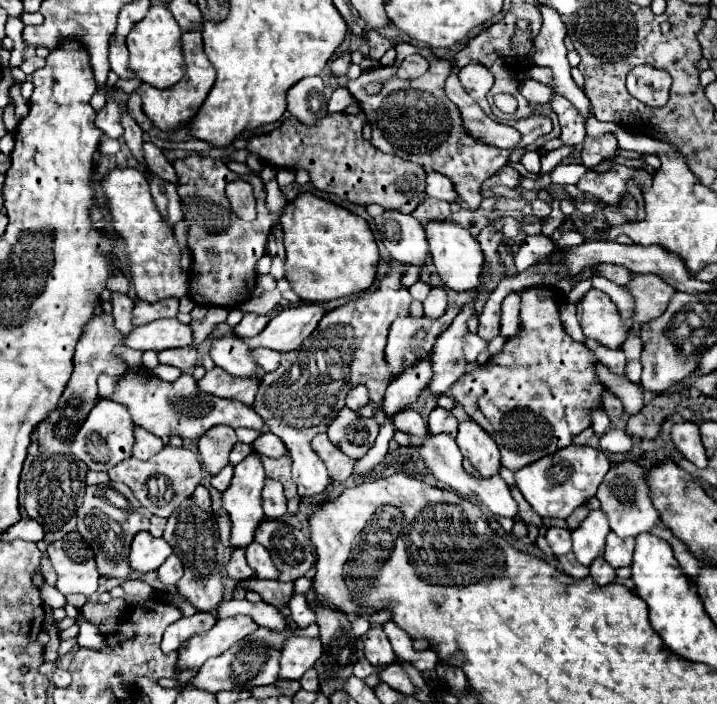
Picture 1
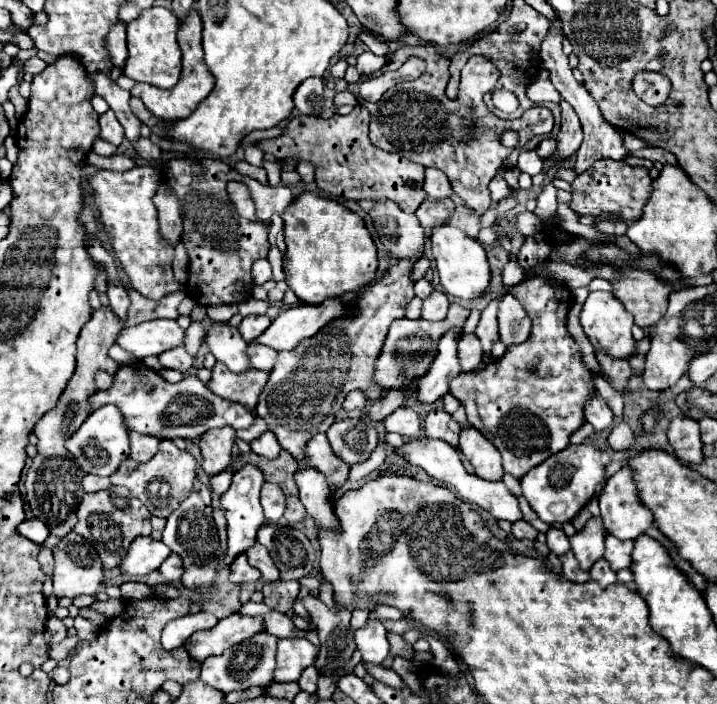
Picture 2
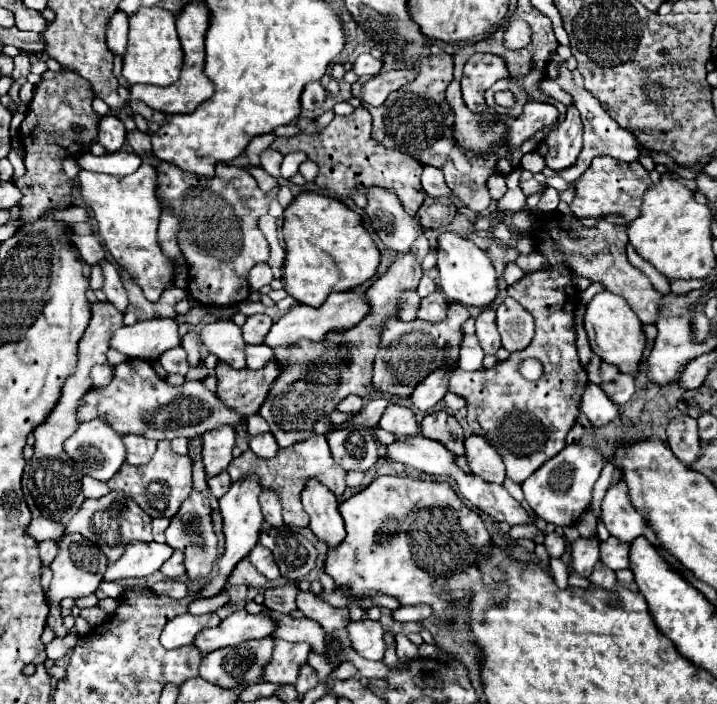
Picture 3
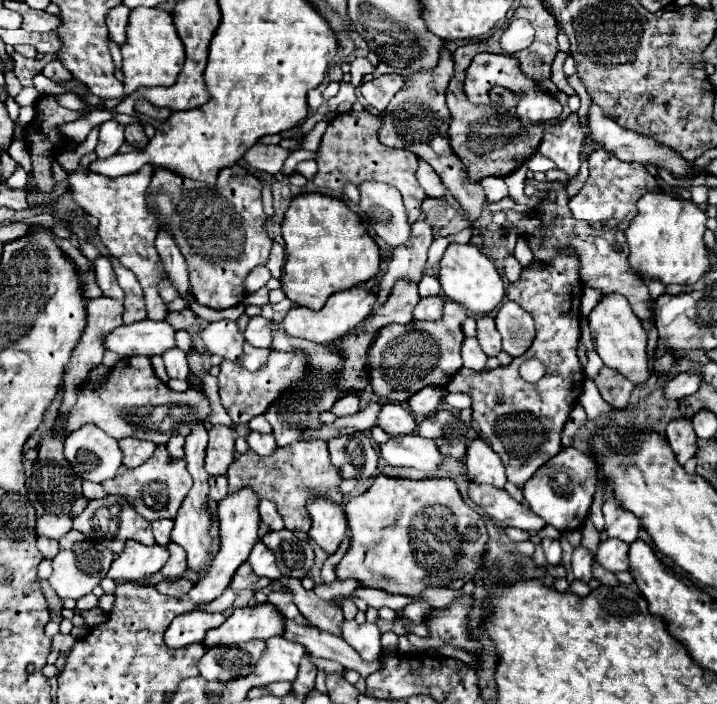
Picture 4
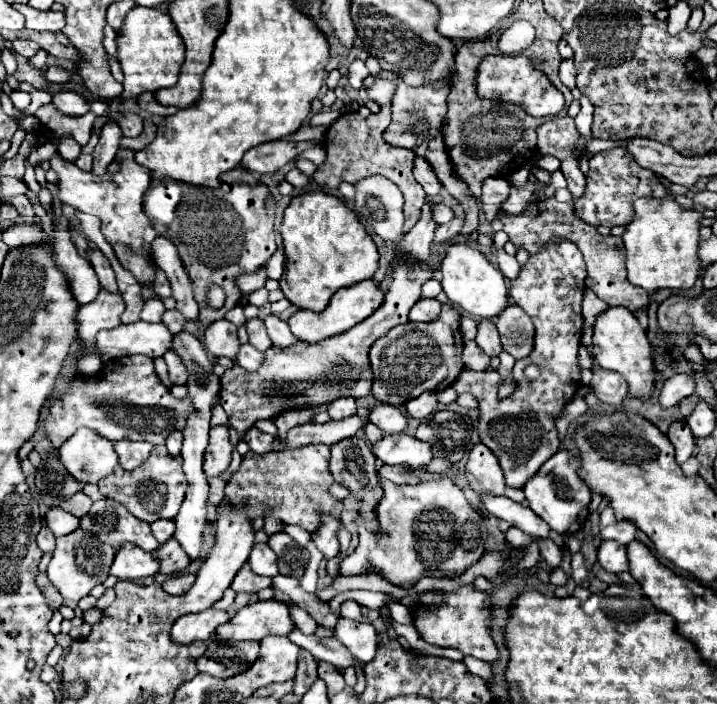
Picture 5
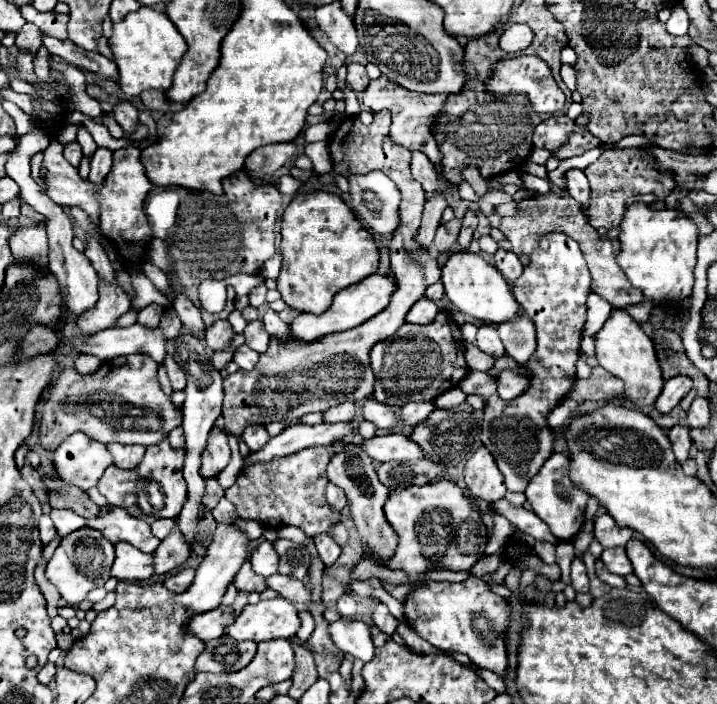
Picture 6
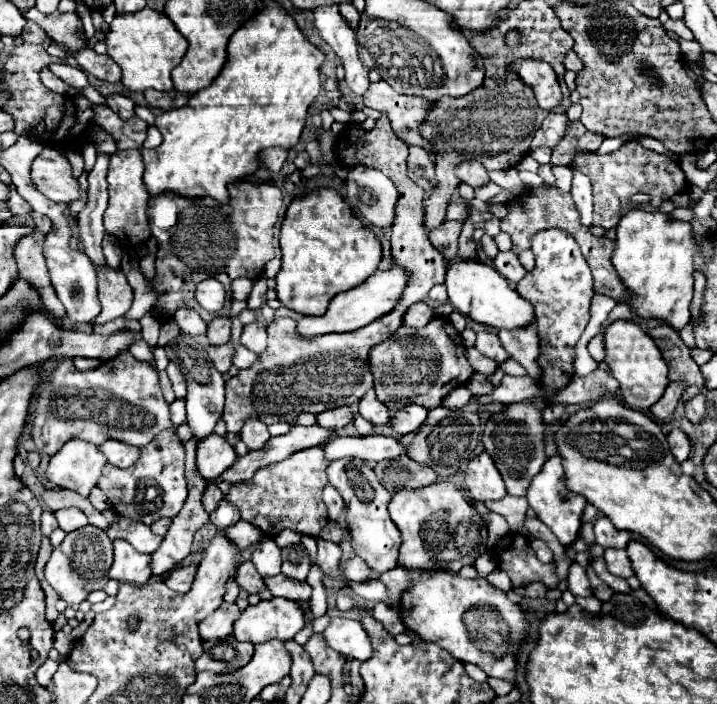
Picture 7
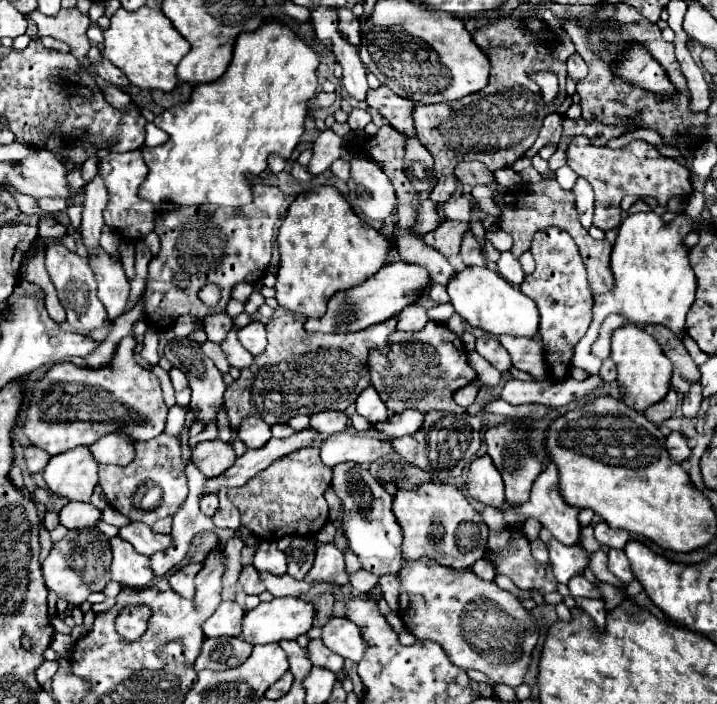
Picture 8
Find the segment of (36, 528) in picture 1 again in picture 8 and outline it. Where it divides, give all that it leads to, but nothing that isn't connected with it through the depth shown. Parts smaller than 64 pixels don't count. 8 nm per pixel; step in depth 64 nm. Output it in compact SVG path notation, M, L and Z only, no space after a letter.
M70 502L60 512L60 522L70 530L96 528L100 520L102 520L102 510L98 510L90 502Z

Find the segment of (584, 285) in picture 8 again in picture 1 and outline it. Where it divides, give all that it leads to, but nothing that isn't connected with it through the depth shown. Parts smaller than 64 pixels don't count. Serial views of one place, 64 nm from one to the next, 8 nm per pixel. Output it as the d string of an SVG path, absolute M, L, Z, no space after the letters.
M530 286L518 292L522 296L522 332L504 344L504 350L492 356L486 370L472 370L456 380L452 396L464 406L470 420L480 424L502 452L502 466L518 472L520 468L572 444L572 438L590 426L590 410L602 402L604 384L594 372L596 356L590 348L574 342L562 322L558 310L558 290L552 286Z

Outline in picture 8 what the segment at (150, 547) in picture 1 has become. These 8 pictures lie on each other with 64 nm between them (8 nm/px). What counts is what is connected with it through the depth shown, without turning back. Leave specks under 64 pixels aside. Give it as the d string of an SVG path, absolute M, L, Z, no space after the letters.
M110 538L112 548L112 580L128 588L146 588L154 578L150 558L138 554L132 544L122 538Z

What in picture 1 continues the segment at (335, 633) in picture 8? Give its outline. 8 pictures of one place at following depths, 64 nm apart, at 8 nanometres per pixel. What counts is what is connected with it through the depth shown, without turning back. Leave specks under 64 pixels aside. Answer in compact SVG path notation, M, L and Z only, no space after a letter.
M372 626L366 634L362 634L362 644L364 644L366 660L372 666L376 666L378 670L386 668L388 664L392 664L396 660L390 640L386 638L382 626Z

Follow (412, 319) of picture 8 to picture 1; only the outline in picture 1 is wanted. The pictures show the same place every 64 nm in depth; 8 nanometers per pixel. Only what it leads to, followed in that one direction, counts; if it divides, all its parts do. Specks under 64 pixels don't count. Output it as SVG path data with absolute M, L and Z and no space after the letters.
M432 288L428 298L424 300L424 316L428 318L440 318L446 312L448 296L444 288Z

